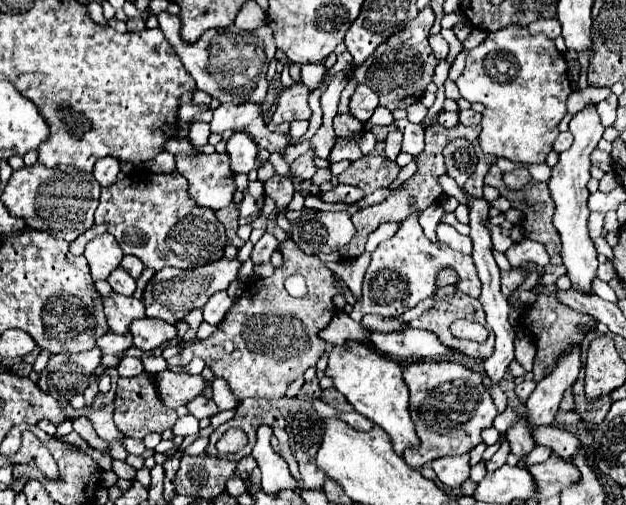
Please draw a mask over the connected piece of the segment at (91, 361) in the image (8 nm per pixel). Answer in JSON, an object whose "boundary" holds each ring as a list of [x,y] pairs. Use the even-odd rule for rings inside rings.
{"boundary":[[[95,347],[85,353],[55,353],[39,373],[37,387],[57,401],[71,399],[89,387],[89,377],[101,363],[101,351]]]}

